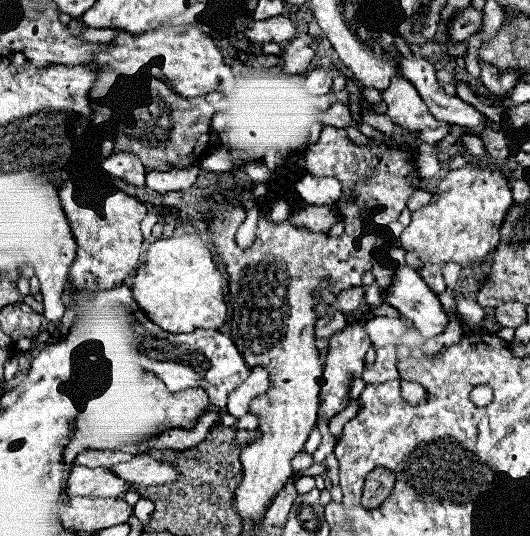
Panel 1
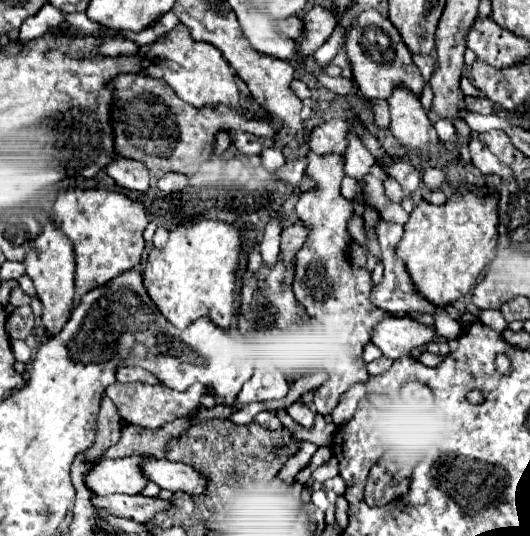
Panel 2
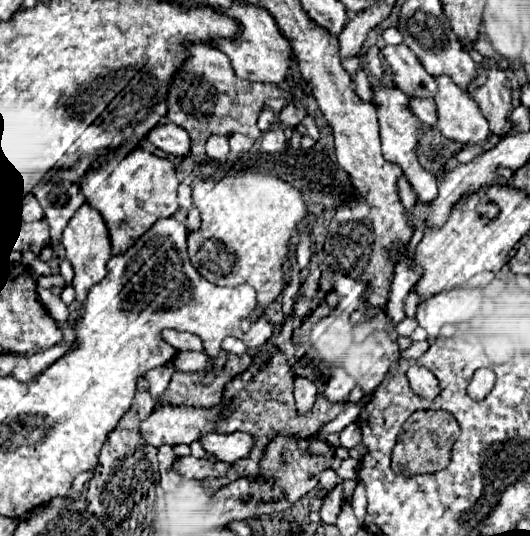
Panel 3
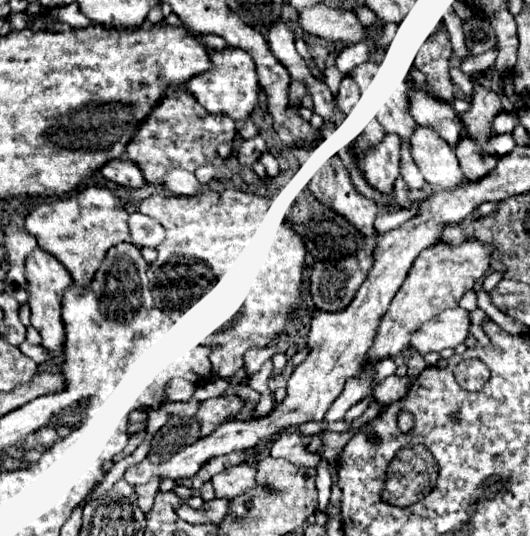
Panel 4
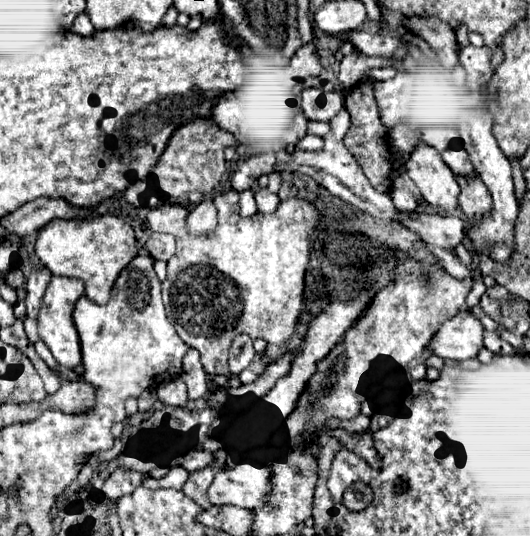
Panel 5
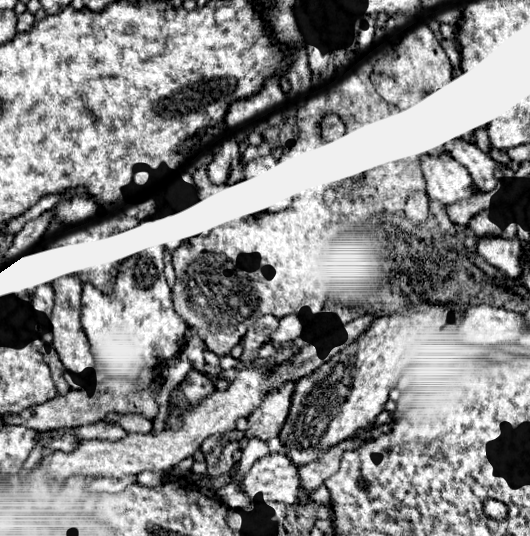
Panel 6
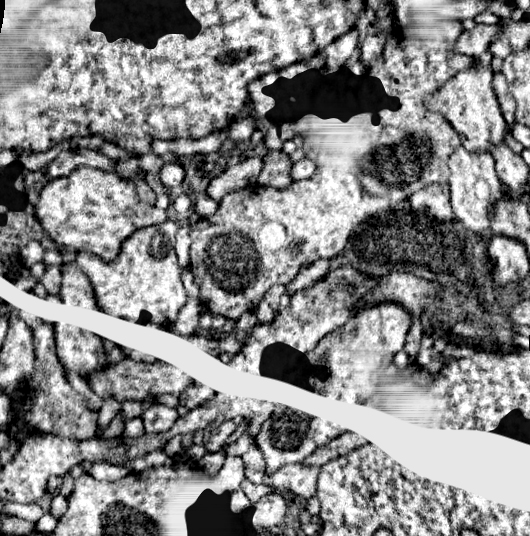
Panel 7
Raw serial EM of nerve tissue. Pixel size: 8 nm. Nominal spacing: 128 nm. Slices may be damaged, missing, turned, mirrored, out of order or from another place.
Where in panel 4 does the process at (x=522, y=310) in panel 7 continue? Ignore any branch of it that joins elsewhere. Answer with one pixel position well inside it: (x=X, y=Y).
(x=445, y=332)

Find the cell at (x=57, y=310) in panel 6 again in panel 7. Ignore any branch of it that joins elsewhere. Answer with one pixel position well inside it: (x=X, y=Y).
(x=78, y=348)

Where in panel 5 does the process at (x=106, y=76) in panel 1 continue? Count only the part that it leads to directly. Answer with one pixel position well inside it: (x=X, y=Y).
(x=193, y=161)

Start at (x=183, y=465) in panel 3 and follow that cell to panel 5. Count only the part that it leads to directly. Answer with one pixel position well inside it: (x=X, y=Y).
(x=236, y=521)

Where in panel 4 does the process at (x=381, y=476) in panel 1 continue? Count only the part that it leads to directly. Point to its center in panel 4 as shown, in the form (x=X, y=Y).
(x=411, y=475)

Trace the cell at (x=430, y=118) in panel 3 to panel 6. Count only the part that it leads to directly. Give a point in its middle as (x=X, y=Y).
(x=416, y=210)

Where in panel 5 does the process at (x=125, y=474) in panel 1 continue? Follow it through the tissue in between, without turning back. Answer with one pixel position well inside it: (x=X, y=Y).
(x=246, y=486)

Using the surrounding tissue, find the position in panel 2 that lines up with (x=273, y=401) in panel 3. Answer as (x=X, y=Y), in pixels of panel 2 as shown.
(x=246, y=436)

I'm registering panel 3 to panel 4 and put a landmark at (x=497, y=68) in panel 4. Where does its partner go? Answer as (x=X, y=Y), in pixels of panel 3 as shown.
(x=528, y=34)

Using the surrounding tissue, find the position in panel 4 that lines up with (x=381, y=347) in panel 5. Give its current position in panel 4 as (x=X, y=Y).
(x=393, y=342)

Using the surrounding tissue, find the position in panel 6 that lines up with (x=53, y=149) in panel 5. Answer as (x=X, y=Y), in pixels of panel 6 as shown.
(x=55, y=147)

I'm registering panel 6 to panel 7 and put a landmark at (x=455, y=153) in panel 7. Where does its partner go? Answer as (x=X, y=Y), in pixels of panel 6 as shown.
(x=439, y=173)

